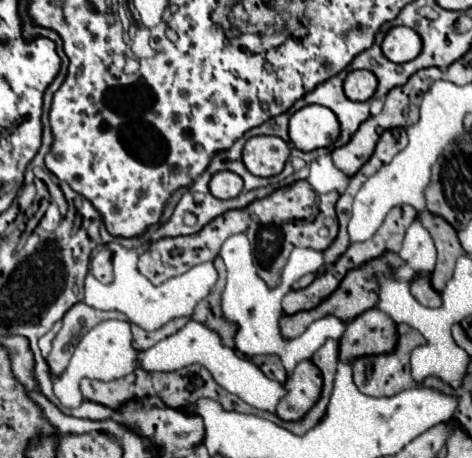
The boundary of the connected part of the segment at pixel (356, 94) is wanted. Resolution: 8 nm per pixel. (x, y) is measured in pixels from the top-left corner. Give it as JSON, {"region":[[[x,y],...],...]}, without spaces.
{"region":[[[354,70],[344,80],[344,92],[346,92],[346,96],[350,100],[356,100],[356,102],[370,100],[374,96],[376,88],[378,88],[378,80],[368,70]]]}

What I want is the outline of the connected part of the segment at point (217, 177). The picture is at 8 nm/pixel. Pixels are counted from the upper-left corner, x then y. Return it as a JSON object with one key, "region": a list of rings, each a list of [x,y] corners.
{"region":[[[218,172],[212,176],[210,180],[210,192],[220,198],[220,200],[230,200],[230,198],[236,198],[244,188],[244,182],[238,174],[234,172]]]}

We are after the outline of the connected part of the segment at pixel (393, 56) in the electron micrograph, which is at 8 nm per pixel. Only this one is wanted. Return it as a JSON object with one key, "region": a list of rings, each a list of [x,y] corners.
{"region":[[[396,26],[386,34],[382,42],[382,52],[388,60],[396,64],[404,64],[414,60],[422,52],[422,40],[418,32],[414,32],[412,28]]]}

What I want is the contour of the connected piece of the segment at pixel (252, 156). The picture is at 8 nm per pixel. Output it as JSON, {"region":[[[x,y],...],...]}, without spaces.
{"region":[[[254,136],[244,146],[244,166],[254,176],[276,176],[284,170],[290,158],[288,144],[278,136]]]}

